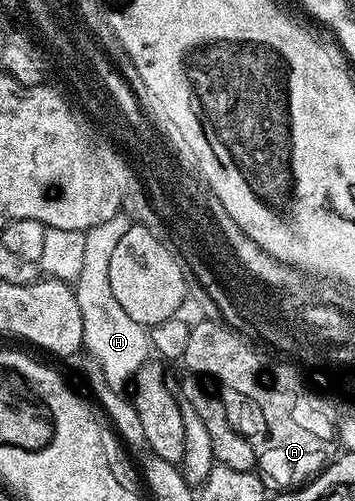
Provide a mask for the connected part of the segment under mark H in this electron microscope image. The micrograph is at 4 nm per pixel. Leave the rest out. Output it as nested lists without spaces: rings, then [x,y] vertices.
[[[117,215],[84,233],[86,252],[82,262],[82,275],[74,283],[78,311],[82,311],[83,348],[86,353],[88,349],[88,357],[93,362],[101,365],[104,376],[113,387],[124,387],[127,381],[129,384],[150,357],[149,330],[134,323],[134,319],[130,319],[130,315],[122,311],[118,299],[114,299],[113,289],[110,288],[110,259],[114,246],[120,242],[122,235],[126,235],[129,224],[129,218]]]

